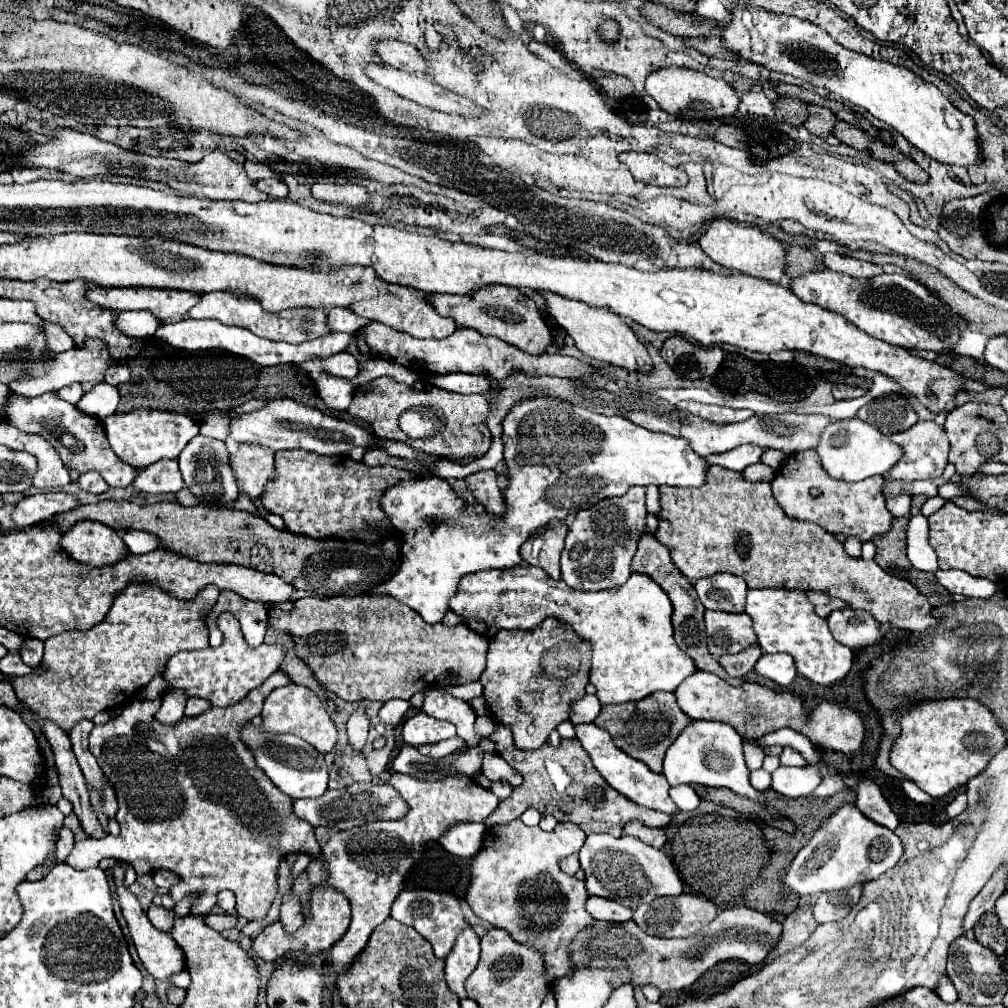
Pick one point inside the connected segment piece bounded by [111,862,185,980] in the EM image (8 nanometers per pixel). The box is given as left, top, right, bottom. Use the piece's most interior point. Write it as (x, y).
(160, 955)

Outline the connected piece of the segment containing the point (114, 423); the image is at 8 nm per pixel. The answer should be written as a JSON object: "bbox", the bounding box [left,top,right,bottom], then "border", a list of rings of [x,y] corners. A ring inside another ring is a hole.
{"bbox":[103,408,199,468],"border":[[[139,408],[127,414],[111,414],[103,420],[103,428],[111,450],[119,454],[123,462],[135,468],[145,468],[161,458],[177,458],[183,446],[187,446],[187,442],[199,434],[199,424],[191,416],[149,408]]]}

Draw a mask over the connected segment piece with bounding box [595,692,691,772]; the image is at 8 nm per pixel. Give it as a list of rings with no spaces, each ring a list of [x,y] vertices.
[[[655,692],[637,702],[603,706],[599,716],[595,718],[595,724],[611,734],[617,748],[627,752],[631,758],[647,764],[651,772],[661,772],[661,762],[667,748],[679,736],[683,726],[687,726],[687,722],[691,722],[691,718],[677,706],[673,692]]]

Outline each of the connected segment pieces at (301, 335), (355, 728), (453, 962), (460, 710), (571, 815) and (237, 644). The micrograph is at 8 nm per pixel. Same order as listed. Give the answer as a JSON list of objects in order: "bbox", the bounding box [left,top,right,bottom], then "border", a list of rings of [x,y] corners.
[{"bbox":[189,292,331,344],"border":[[[209,292],[199,298],[199,302],[191,308],[189,312],[191,318],[211,318],[219,320],[221,324],[227,326],[239,326],[247,328],[253,334],[267,338],[267,340],[283,340],[289,344],[299,344],[301,340],[313,340],[319,338],[331,330],[327,330],[327,316],[323,310],[311,310],[311,308],[295,308],[295,310],[285,310],[283,314],[269,314],[261,310],[257,300],[247,300],[247,298],[235,298],[229,292]]]},{"bbox":[347,710,369,752],"border":[[[363,710],[353,712],[347,722],[347,736],[349,736],[349,744],[355,752],[361,752],[365,748],[367,732],[369,732],[369,718],[365,716],[365,712]]]},{"bbox":[445,924,481,998],"border":[[[467,924],[463,928],[463,932],[459,934],[453,950],[445,958],[445,980],[447,980],[447,986],[451,986],[451,990],[459,998],[467,997],[467,994],[465,994],[465,980],[475,970],[475,966],[479,962],[479,950],[481,950],[479,948],[479,938],[471,930],[471,926]]]},{"bbox":[421,688,479,748],"border":[[[433,688],[425,694],[421,710],[433,718],[453,722],[457,726],[457,736],[467,742],[467,748],[479,746],[479,738],[475,734],[475,718],[477,716],[471,708],[467,708],[467,702]]]},{"bbox":[485,722,671,838],"border":[[[495,722],[495,730],[489,738],[495,742],[495,752],[523,776],[523,782],[513,788],[509,798],[499,800],[495,814],[485,820],[487,828],[507,824],[519,818],[527,808],[535,808],[543,816],[551,814],[559,822],[575,822],[585,830],[585,834],[607,832],[615,838],[621,836],[621,830],[629,820],[641,820],[655,828],[665,828],[671,820],[669,814],[643,810],[643,806],[635,806],[635,802],[623,798],[623,794],[615,794],[615,790],[595,774],[595,766],[591,766],[591,758],[587,758],[587,752],[579,746],[577,738],[561,738],[559,746],[543,744],[539,750],[521,750],[515,746],[511,730],[501,722]]]},{"bbox":[165,612,283,706],"border":[[[225,612],[217,618],[217,626],[223,632],[223,644],[219,648],[205,648],[193,652],[179,652],[167,662],[165,680],[171,688],[183,688],[187,696],[201,696],[211,700],[213,706],[231,706],[245,698],[253,688],[261,686],[265,678],[277,672],[283,650],[281,646],[267,646],[261,644],[259,648],[249,648],[241,630],[239,622],[233,614]]]}]

